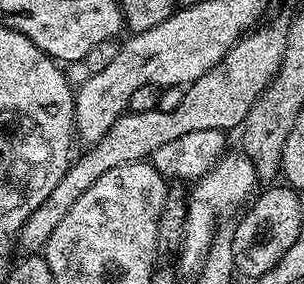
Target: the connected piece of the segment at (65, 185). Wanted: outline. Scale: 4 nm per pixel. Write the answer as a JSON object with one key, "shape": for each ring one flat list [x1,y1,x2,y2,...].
{"shape":[[265,21,254,27,221,58,220,63,203,73,203,77,199,77,194,83,188,84,183,90,183,101,179,101,175,109,158,109,147,113,126,110,124,115,120,115,115,125,107,129,104,137,86,150,89,151,86,155,70,162,59,185,55,185,43,205,39,205,39,209,35,209,31,217,27,217,27,221,17,232,16,250,25,255,38,254,51,233,55,233,55,225,59,225,59,221,67,217,67,209,71,209,71,205,75,205,75,201,83,197,83,193,87,193,87,189,91,189,91,185,95,185,95,181,99,181,99,177,103,177,107,169,115,169,115,165,148,160,155,149,159,149,159,145,175,141,175,137,183,137,183,133,195,133,199,129,219,129,229,133,232,132,232,127,233,130,240,128,257,98,273,83,285,56,286,24,269,22]]}

